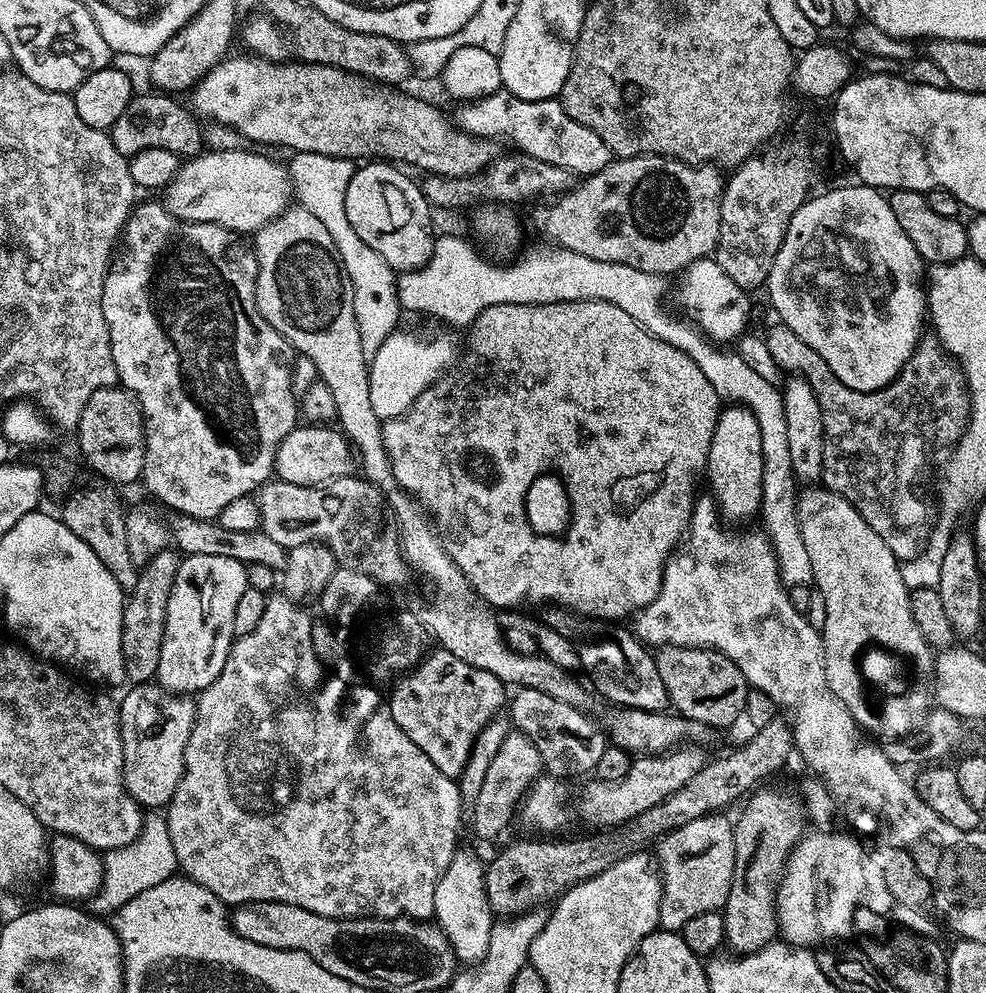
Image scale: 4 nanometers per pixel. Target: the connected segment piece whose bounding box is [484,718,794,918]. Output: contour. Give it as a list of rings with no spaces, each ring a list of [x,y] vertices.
[[[775,718],[774,720],[767,722],[764,728],[753,731],[751,735],[753,736],[750,737],[749,740],[741,746],[741,748],[734,749],[733,752],[729,754],[729,756],[724,756],[721,758],[721,760],[712,761],[711,759],[708,763],[705,763],[703,770],[699,771],[698,774],[696,774],[694,778],[692,778],[690,782],[688,782],[686,786],[682,788],[682,790],[678,790],[677,792],[672,794],[670,798],[666,798],[662,802],[658,802],[658,806],[650,806],[650,810],[646,810],[642,814],[638,814],[632,820],[628,821],[627,824],[617,827],[615,830],[600,830],[597,831],[595,834],[588,834],[592,836],[582,837],[581,840],[556,840],[560,838],[528,838],[532,840],[520,840],[517,842],[517,844],[512,844],[509,846],[509,848],[502,849],[501,852],[498,853],[492,861],[490,859],[487,861],[486,871],[484,873],[484,881],[486,882],[486,894],[488,895],[488,905],[491,906],[493,913],[495,913],[495,915],[500,918],[511,918],[513,916],[520,915],[520,913],[522,912],[531,912],[533,910],[539,909],[541,906],[544,906],[544,903],[546,903],[547,900],[549,900],[549,902],[552,902],[555,901],[557,898],[563,897],[564,893],[567,892],[569,888],[573,888],[573,886],[575,886],[576,884],[580,884],[584,880],[588,880],[592,876],[596,876],[602,870],[614,867],[622,858],[626,858],[627,856],[632,855],[633,852],[643,849],[645,846],[648,846],[644,844],[650,843],[649,845],[651,845],[653,842],[659,841],[660,837],[666,835],[667,832],[673,832],[675,828],[677,828],[678,826],[682,826],[686,822],[690,822],[694,818],[702,818],[703,816],[723,813],[725,810],[728,810],[724,808],[730,807],[731,804],[735,802],[735,800],[737,800],[737,802],[743,801],[745,797],[749,795],[749,793],[751,793],[753,790],[759,789],[761,785],[763,785],[765,781],[767,781],[764,780],[767,778],[767,776],[774,775],[775,772],[778,771],[779,768],[782,767],[783,764],[791,758],[791,756],[794,756],[792,726],[787,719],[781,720],[781,718]]]

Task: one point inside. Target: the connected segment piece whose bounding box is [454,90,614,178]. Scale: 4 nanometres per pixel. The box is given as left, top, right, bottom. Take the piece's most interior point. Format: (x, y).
(541, 129)

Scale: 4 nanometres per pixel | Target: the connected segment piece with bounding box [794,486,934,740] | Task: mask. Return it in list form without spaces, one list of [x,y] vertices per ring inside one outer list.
[[[808,486],[803,491],[795,497],[794,522],[802,530],[802,543],[806,546],[806,554],[810,554],[812,584],[824,599],[822,635],[826,682],[832,681],[834,672],[834,644],[848,638],[848,630],[852,628],[852,708],[849,713],[865,733],[900,740],[910,735],[916,724],[925,723],[934,704],[934,650],[926,638],[922,638],[918,622],[914,622],[910,590],[906,582],[902,582],[900,573],[901,561],[846,498],[823,486]]]

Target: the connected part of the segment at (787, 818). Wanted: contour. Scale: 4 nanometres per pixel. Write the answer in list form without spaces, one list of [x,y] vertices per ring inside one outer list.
[[[761,787],[753,791],[743,801],[744,809],[740,817],[735,817],[732,833],[736,857],[734,858],[734,878],[730,886],[730,894],[723,906],[724,913],[724,943],[733,953],[745,956],[750,952],[757,952],[773,943],[778,936],[778,917],[776,914],[776,894],[778,881],[784,874],[784,865],[788,862],[788,854],[792,847],[805,835],[806,813],[801,799],[791,796],[788,792],[779,792],[776,788]]]

